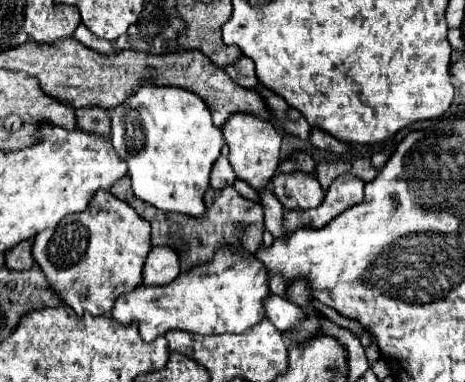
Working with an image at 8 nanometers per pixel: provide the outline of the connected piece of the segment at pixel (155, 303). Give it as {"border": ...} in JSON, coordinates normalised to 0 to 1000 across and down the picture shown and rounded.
{"border":[[[492,652],[492,657],[467,657],[467,668],[458,673],[458,688],[445,688],[441,699],[424,699],[424,709],[389,715],[363,746],[351,746],[351,751],[303,746],[299,757],[260,772],[239,825],[256,846],[282,846],[282,840],[299,846],[299,866],[312,893],[329,893],[333,882],[355,877],[368,861],[402,866],[415,877],[518,872],[570,830],[566,783],[574,772],[578,772],[578,725],[570,720],[570,694],[548,668],[527,668],[527,657],[518,652]]]}

